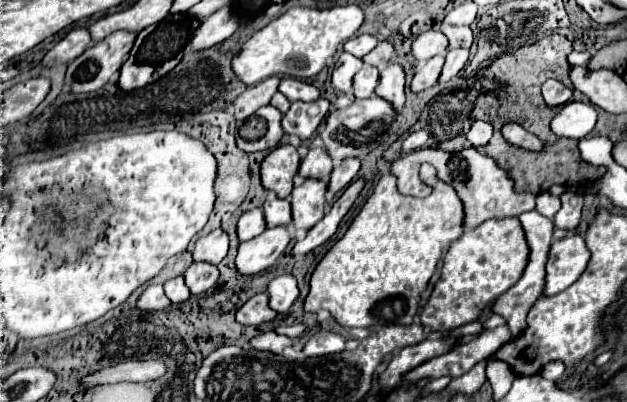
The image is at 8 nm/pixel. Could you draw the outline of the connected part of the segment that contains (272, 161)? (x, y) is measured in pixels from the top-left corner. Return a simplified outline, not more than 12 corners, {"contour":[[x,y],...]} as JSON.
{"contour":[[280,145],[262,161],[262,185],[292,191],[296,147]]}

